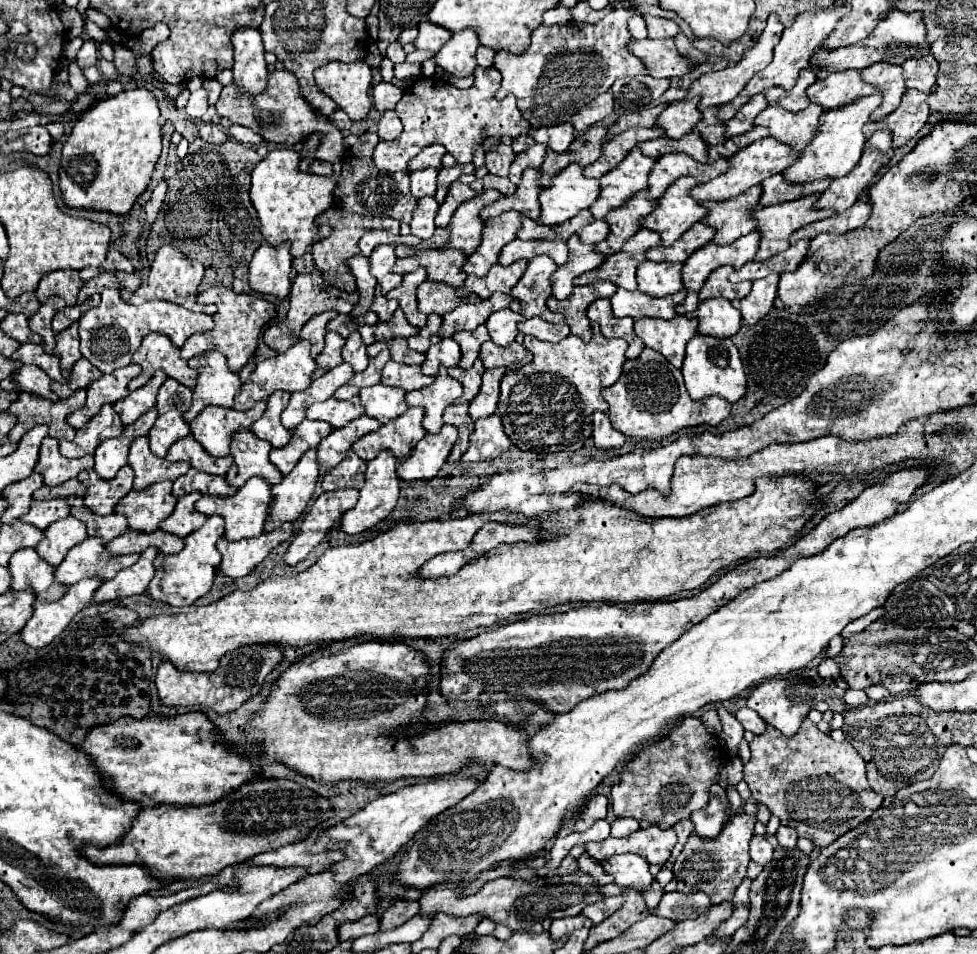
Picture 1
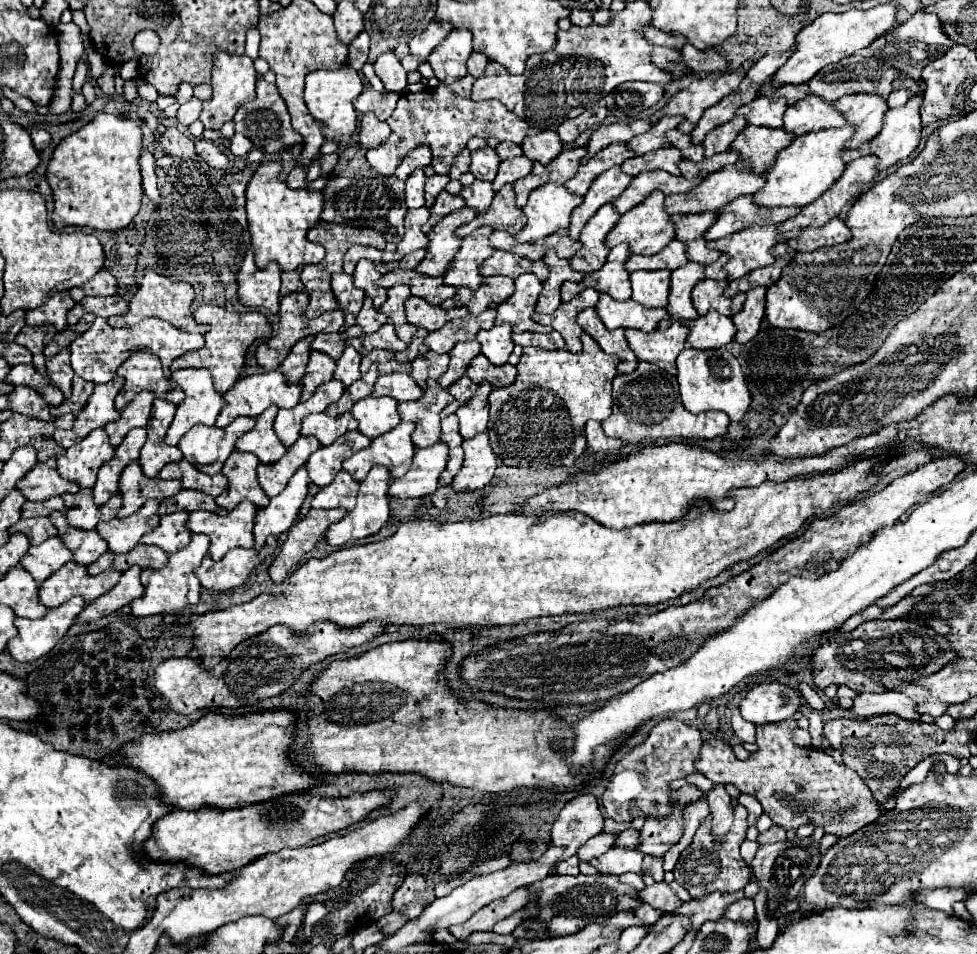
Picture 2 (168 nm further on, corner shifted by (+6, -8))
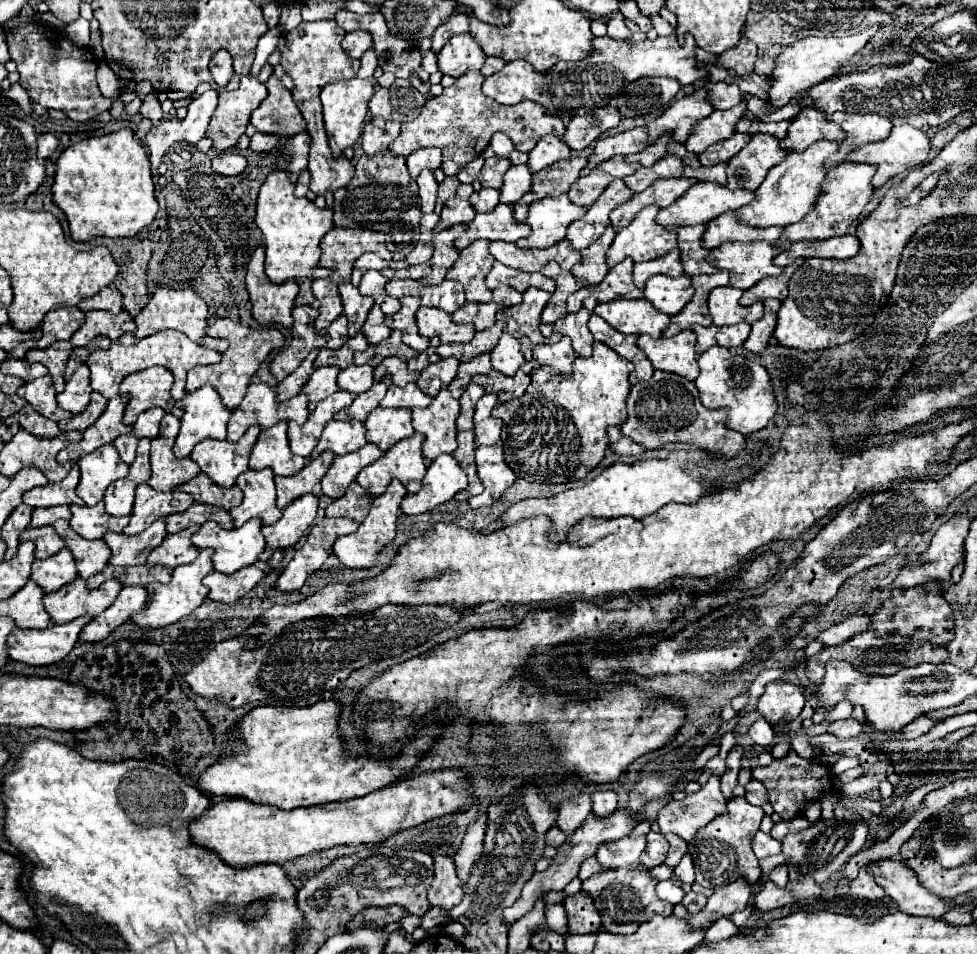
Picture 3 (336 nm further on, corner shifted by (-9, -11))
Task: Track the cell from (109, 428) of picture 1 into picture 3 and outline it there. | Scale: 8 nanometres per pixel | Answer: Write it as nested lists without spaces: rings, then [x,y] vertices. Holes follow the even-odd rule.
[[[113,444],[101,446],[93,454],[79,460],[81,480],[77,484],[77,496],[83,498],[87,506],[95,506],[103,500],[109,484],[129,474],[129,466],[119,458]]]

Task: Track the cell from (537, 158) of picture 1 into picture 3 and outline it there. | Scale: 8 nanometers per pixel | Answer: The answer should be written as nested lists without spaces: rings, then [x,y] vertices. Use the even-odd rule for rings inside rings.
[[[525,164],[511,166],[503,176],[501,186],[501,204],[517,204],[525,192],[531,190],[531,170]]]

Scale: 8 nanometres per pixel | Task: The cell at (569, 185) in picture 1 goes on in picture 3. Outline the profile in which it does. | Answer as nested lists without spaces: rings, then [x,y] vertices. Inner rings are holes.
[[[567,194],[557,198],[541,198],[529,206],[529,214],[525,224],[531,226],[531,234],[517,242],[519,248],[549,248],[561,240],[565,240],[567,226],[583,218],[587,210],[583,206],[573,204]]]

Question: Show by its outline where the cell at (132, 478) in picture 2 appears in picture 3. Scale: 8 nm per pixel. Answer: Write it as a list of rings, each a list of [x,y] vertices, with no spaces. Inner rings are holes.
[[[141,484],[135,494],[135,506],[131,514],[129,526],[123,530],[123,534],[133,536],[143,532],[147,526],[151,526],[157,518],[165,518],[169,514],[187,510],[193,504],[191,494],[171,490],[171,492],[157,492],[147,484]]]

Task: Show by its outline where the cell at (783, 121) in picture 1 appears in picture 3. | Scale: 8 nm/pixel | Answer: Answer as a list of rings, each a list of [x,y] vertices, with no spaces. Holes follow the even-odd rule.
[[[769,134],[751,136],[749,144],[727,162],[727,188],[755,192],[767,176],[767,170],[777,166],[787,156],[779,140]]]

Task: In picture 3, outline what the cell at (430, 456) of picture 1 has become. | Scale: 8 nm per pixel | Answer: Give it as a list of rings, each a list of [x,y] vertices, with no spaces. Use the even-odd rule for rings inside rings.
[[[441,454],[431,462],[423,478],[423,486],[417,494],[407,494],[401,502],[401,510],[407,516],[423,514],[439,504],[451,500],[459,490],[467,488],[467,476],[451,454]]]

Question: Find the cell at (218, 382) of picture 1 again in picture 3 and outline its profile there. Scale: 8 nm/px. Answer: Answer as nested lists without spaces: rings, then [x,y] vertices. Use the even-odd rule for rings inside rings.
[[[203,386],[179,400],[177,408],[183,408],[181,428],[173,446],[177,458],[187,458],[193,446],[201,440],[225,440],[231,410],[223,406],[217,390]]]

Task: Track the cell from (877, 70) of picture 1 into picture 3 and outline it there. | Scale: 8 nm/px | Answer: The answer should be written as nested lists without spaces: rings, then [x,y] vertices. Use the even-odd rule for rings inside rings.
[[[835,112],[829,114],[827,118],[831,118],[831,122],[839,124],[843,132],[847,132],[847,138],[841,142],[841,148],[837,154],[833,154],[827,160],[827,166],[835,166],[839,162],[843,162],[843,158],[869,142],[879,142],[885,140],[893,128],[891,120],[879,114],[843,114],[843,112]]]

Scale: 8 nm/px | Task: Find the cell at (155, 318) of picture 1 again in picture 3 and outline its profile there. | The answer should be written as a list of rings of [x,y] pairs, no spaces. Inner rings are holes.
[[[163,330],[157,332],[153,336],[147,336],[143,340],[139,340],[133,346],[123,346],[123,344],[113,344],[109,350],[95,350],[89,358],[87,358],[87,366],[91,370],[91,388],[99,394],[103,394],[105,398],[115,398],[119,392],[119,384],[125,376],[145,370],[149,366],[163,366],[167,370],[171,370],[171,374],[175,376],[175,384],[173,384],[173,392],[171,396],[175,400],[181,400],[185,394],[185,374],[187,370],[201,366],[201,364],[217,364],[221,360],[221,354],[209,348],[203,348],[195,342],[191,342],[187,336],[183,336],[181,332],[175,330]]]

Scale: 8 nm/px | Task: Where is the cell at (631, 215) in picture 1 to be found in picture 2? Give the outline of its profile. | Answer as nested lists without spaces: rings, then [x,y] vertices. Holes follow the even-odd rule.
[[[606,203],[604,207],[600,207],[600,211],[586,223],[586,229],[582,229],[580,233],[580,243],[582,249],[570,259],[572,267],[576,271],[582,273],[592,273],[596,269],[602,267],[604,259],[608,257],[610,247],[606,245],[606,235],[610,233],[610,229],[618,223],[620,213],[614,211],[616,207],[610,203]]]

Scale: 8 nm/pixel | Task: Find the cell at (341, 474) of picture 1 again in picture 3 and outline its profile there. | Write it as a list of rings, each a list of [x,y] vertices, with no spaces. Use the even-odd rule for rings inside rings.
[[[353,482],[347,488],[345,496],[341,496],[339,500],[333,500],[327,506],[325,516],[327,518],[343,516],[343,518],[349,518],[349,520],[355,520],[357,524],[361,524],[367,518],[367,514],[369,514],[371,502],[373,502],[373,496],[367,494],[367,490],[363,490],[357,482]]]

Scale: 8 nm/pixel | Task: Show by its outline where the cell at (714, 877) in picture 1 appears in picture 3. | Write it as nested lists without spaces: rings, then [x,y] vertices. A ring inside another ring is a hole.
[[[731,798],[729,812],[721,814],[719,818],[703,826],[703,830],[695,834],[695,842],[689,844],[689,854],[693,858],[695,874],[697,874],[695,882],[713,890],[737,880],[739,876],[745,876],[751,884],[757,882],[761,876],[761,868],[759,868],[757,856],[751,850],[751,840],[753,840],[753,834],[759,830],[763,816],[765,812],[749,804],[745,798]]]

